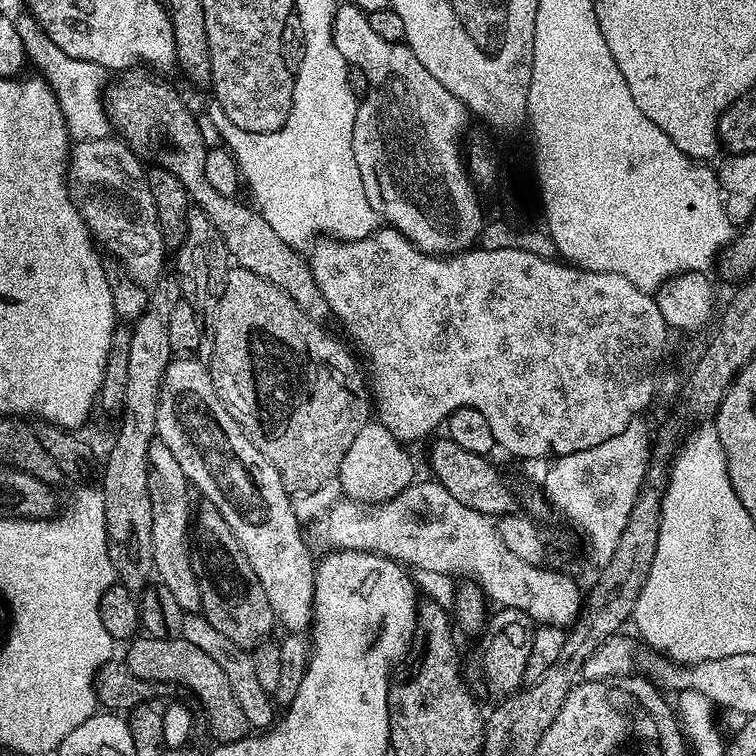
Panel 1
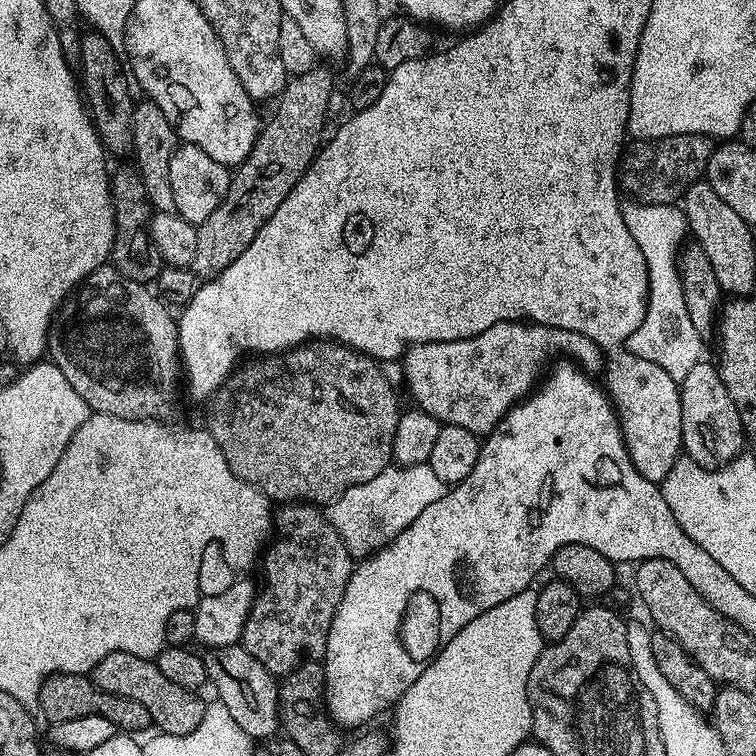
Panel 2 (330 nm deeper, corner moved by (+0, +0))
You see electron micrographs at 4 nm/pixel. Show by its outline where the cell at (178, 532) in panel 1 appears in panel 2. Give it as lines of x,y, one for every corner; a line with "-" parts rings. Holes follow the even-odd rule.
240,644
221,648
210,648
203,653
208,684
216,687
215,699
230,710
234,722
253,741
264,742
280,728
280,685
254,654
250,654

